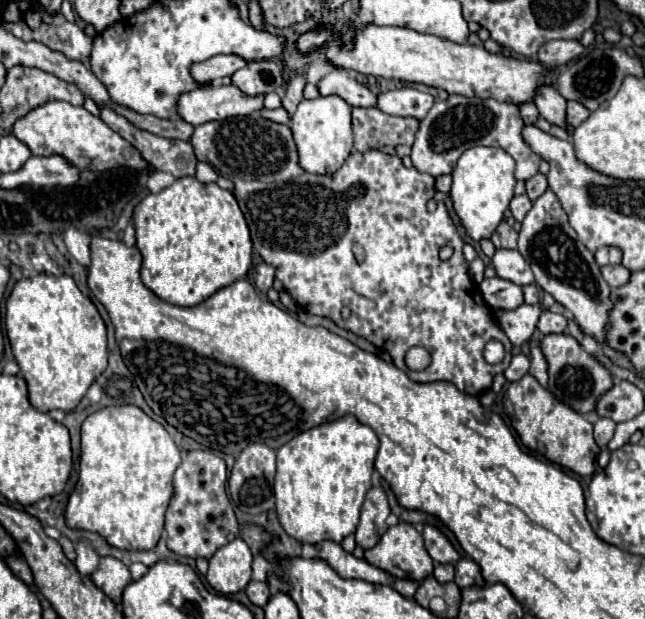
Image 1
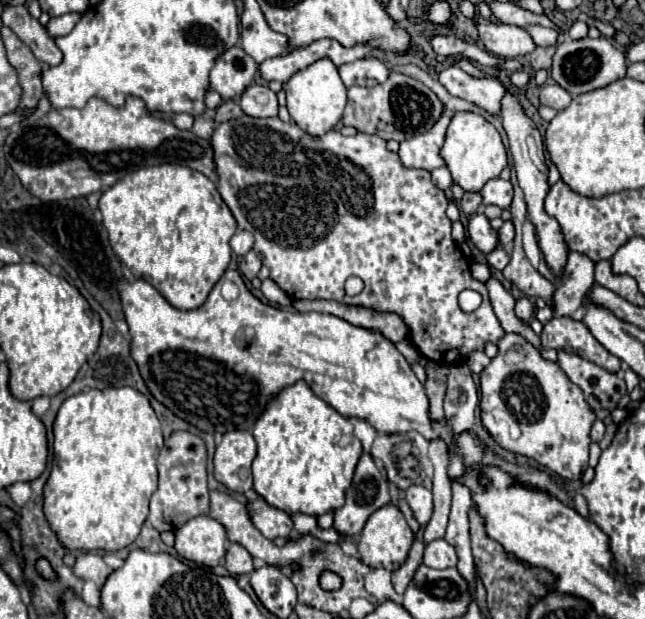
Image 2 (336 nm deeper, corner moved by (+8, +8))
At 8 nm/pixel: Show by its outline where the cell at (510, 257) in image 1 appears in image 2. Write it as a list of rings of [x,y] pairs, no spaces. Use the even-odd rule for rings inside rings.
[[[476,212],[470,216],[466,230],[468,230],[468,236],[474,242],[474,246],[478,250],[482,250],[484,254],[492,252],[498,246],[496,230],[490,226],[490,220],[482,212]]]

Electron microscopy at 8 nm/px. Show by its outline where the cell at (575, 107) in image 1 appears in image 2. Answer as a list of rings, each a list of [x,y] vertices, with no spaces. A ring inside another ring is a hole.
[[[546,84],[540,88],[540,104],[554,110],[564,110],[570,104],[570,94],[558,84]]]

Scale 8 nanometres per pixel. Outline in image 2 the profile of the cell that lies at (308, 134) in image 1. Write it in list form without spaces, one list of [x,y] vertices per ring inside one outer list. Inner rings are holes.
[[[320,58],[320,60],[312,62],[312,66],[298,70],[284,84],[284,92],[288,96],[288,112],[290,112],[292,120],[304,132],[308,132],[312,136],[326,134],[342,118],[342,112],[346,106],[346,86],[344,86],[344,82],[342,82],[342,78],[330,58]]]

